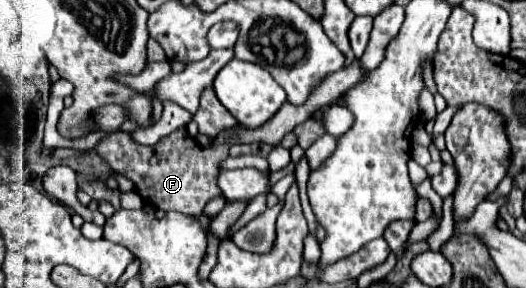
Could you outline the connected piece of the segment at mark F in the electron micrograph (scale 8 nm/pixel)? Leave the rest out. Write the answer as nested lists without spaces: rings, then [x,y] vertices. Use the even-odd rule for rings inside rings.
[[[356,59],[352,65],[342,67],[340,71],[326,75],[310,91],[306,103],[292,105],[290,101],[286,101],[280,107],[280,111],[274,117],[270,117],[270,121],[266,121],[264,125],[260,125],[256,129],[248,129],[248,127],[242,127],[242,125],[224,129],[222,133],[218,133],[218,137],[212,141],[210,147],[200,147],[196,143],[196,139],[192,139],[188,135],[188,129],[180,127],[178,131],[174,131],[168,137],[160,139],[152,147],[136,143],[128,131],[116,131],[116,133],[110,133],[104,139],[100,139],[98,145],[94,147],[94,151],[116,173],[126,175],[134,183],[134,191],[142,197],[142,201],[146,205],[152,205],[152,207],[156,207],[160,211],[180,211],[184,215],[198,217],[204,211],[204,207],[206,207],[206,203],[210,199],[222,195],[222,191],[218,187],[218,177],[222,173],[222,161],[228,157],[228,151],[230,151],[232,145],[240,145],[240,143],[270,143],[270,145],[278,145],[284,139],[286,133],[290,133],[296,125],[308,121],[310,117],[314,117],[316,111],[322,111],[324,107],[332,105],[332,101],[336,101],[350,85],[360,81],[364,73],[366,73],[366,69],[362,67],[360,59]]]

